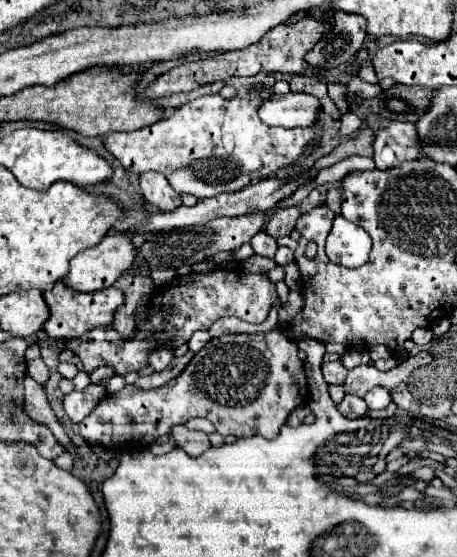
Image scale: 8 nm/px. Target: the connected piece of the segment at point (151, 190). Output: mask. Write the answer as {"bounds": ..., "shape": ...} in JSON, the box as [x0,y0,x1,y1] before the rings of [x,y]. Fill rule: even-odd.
{"bounds":[141,172,181,212],"shape":[[[157,172],[141,174],[141,192],[147,202],[155,204],[163,212],[171,212],[181,206],[181,196],[171,188],[163,174]]]}

